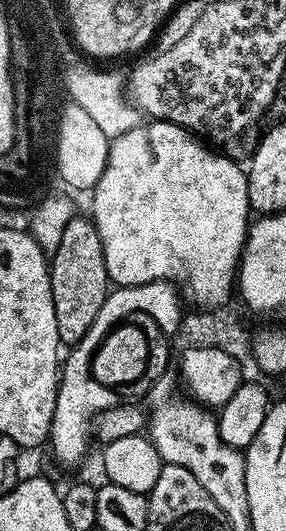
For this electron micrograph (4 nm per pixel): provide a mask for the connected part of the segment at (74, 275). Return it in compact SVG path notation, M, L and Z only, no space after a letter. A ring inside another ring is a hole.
M74 216L65 226L61 242L51 254L49 267L50 293L53 294L59 342L64 347L72 348L97 318L111 284L105 266L104 246L90 217Z

